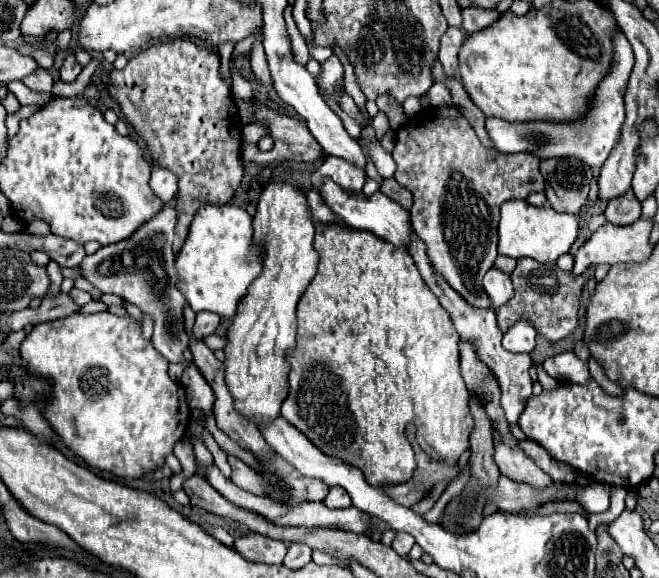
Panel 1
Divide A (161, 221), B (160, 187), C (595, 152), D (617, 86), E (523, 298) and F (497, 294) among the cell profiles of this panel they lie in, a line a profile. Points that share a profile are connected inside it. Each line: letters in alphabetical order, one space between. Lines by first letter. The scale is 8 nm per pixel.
A
B
C D
E
F

